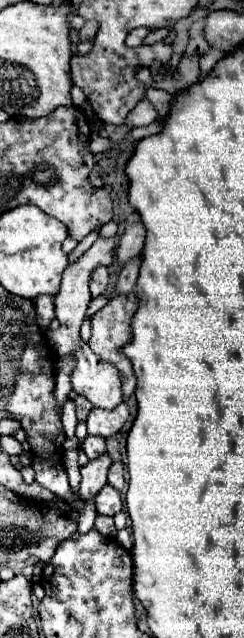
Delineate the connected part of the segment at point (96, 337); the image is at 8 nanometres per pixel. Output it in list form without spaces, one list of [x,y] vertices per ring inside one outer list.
[[[134,292],[126,294],[126,296],[116,296],[112,300],[108,300],[108,304],[98,310],[92,318],[92,338],[90,338],[90,350],[98,356],[98,358],[104,358],[104,362],[110,362],[112,366],[116,366],[120,370],[120,378],[122,378],[122,394],[124,394],[124,402],[134,394],[134,388],[136,388],[136,376],[134,376],[134,370],[132,370],[132,364],[130,360],[120,352],[122,346],[126,342],[130,342],[130,322],[132,322],[132,316],[138,308],[138,298]]]

